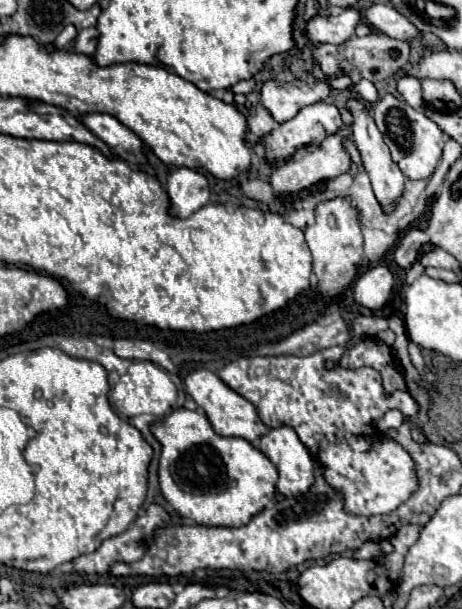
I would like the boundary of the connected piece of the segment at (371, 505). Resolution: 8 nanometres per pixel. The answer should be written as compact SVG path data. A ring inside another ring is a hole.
M341 346L325 348L321 352L313 352L309 356L265 356L265 358L239 358L225 364L217 376L233 388L237 394L247 398L259 412L259 418L265 426L277 428L281 424L293 426L299 440L309 448L313 458L325 468L325 478L333 488L341 490L345 496L345 510L353 514L387 514L393 512L401 502L405 502L413 490L417 488L415 480L415 468L409 454L393 440L379 438L377 432L373 432L373 420L381 418L389 408L397 408L403 414L417 414L417 402L407 392L395 392L385 394L385 388L381 384L381 374L373 368L335 368L325 370L325 360L339 360L343 354Z

